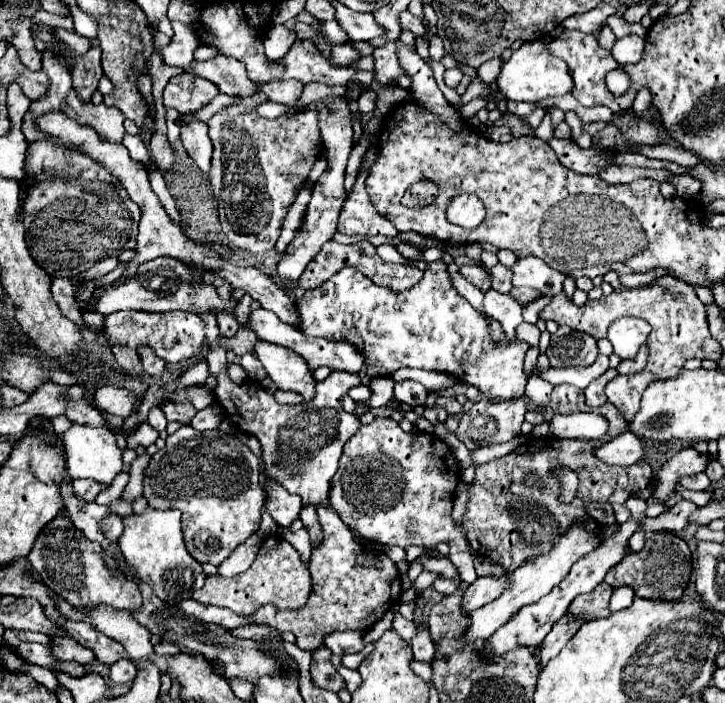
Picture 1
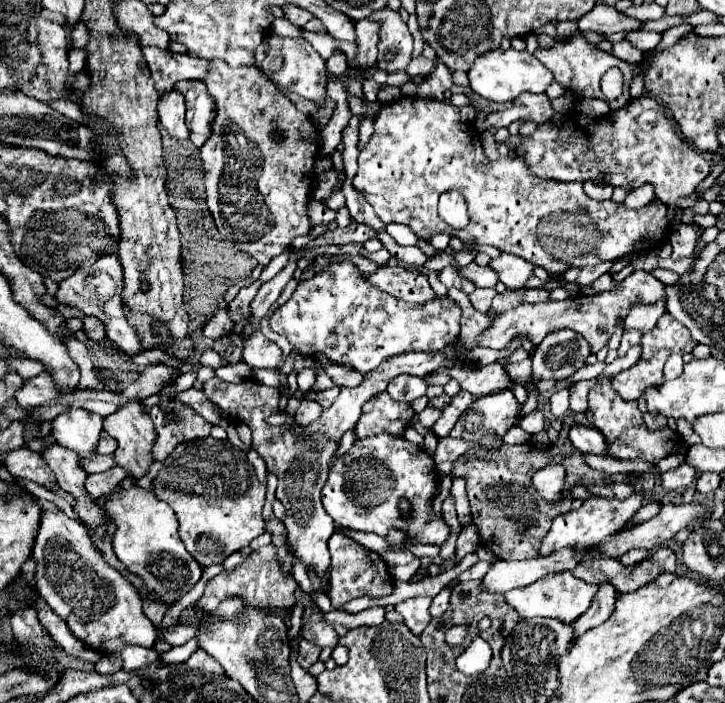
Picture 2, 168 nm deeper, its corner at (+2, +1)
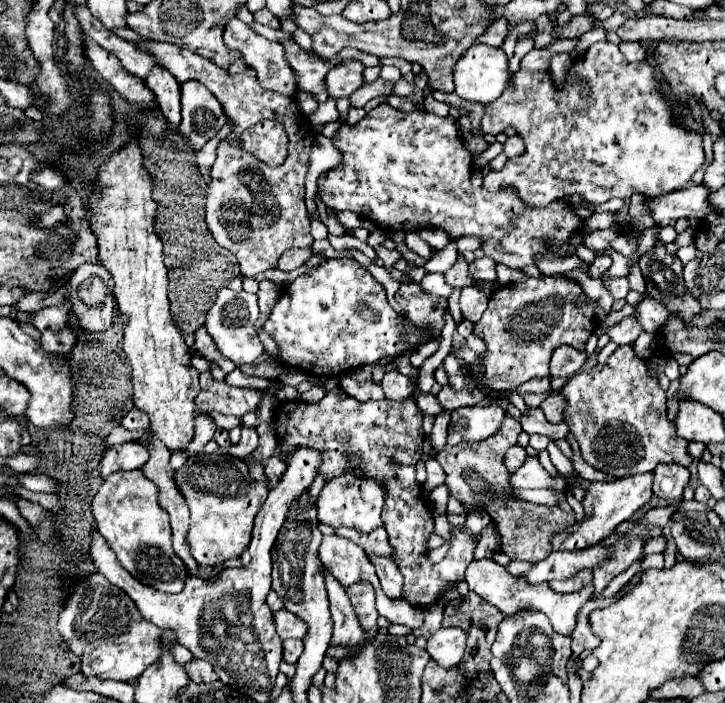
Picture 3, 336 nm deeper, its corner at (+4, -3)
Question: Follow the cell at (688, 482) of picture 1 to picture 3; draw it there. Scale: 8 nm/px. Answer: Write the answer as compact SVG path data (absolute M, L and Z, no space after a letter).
M660 464L654 470L654 494L664 500L680 500L682 490L690 480L690 472L680 464Z

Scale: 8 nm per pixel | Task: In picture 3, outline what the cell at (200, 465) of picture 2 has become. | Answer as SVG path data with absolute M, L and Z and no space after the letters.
M230 456L190 458L174 474L176 484L190 508L188 546L200 566L218 566L230 558L240 558L252 540L252 524L262 508L268 486L250 478L246 464Z

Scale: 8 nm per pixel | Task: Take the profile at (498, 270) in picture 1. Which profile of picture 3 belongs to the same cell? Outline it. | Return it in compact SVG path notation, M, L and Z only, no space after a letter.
M458 251L458 260L454 262L454 266L444 272L444 280L446 284L450 284L452 288L466 288L466 286L474 286L472 276L468 276L468 262L464 260L461 251Z

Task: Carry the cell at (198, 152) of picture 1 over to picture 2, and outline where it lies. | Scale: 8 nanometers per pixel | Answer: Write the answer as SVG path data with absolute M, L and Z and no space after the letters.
M168 92L164 98L158 102L158 114L160 122L166 128L166 132L176 138L176 140L188 140L190 138L190 128L184 118L184 100L180 92Z

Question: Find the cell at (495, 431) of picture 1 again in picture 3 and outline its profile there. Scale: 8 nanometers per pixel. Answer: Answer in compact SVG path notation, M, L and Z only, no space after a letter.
M498 404L454 410L448 426L448 444L458 444L462 440L480 442L492 436L496 428L500 428L502 418L504 418L504 408Z

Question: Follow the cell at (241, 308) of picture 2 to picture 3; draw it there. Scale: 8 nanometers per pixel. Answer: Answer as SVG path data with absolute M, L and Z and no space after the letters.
M220 288L216 294L214 304L210 306L208 314L206 314L206 330L212 336L216 348L220 350L220 354L228 360L232 360L236 366L242 364L252 364L256 358L262 356L264 346L260 342L260 338L256 336L252 324L258 316L258 298L256 294L248 294L248 292L232 292L228 288Z

